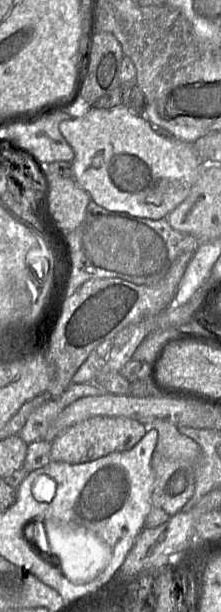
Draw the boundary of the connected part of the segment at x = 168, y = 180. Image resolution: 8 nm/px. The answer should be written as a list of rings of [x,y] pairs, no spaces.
[[[124,105],[111,109],[92,106],[84,115],[62,121],[59,130],[74,151],[75,181],[94,203],[109,211],[151,220],[166,218],[187,198],[198,178],[202,161],[192,143],[157,134],[148,120]]]

